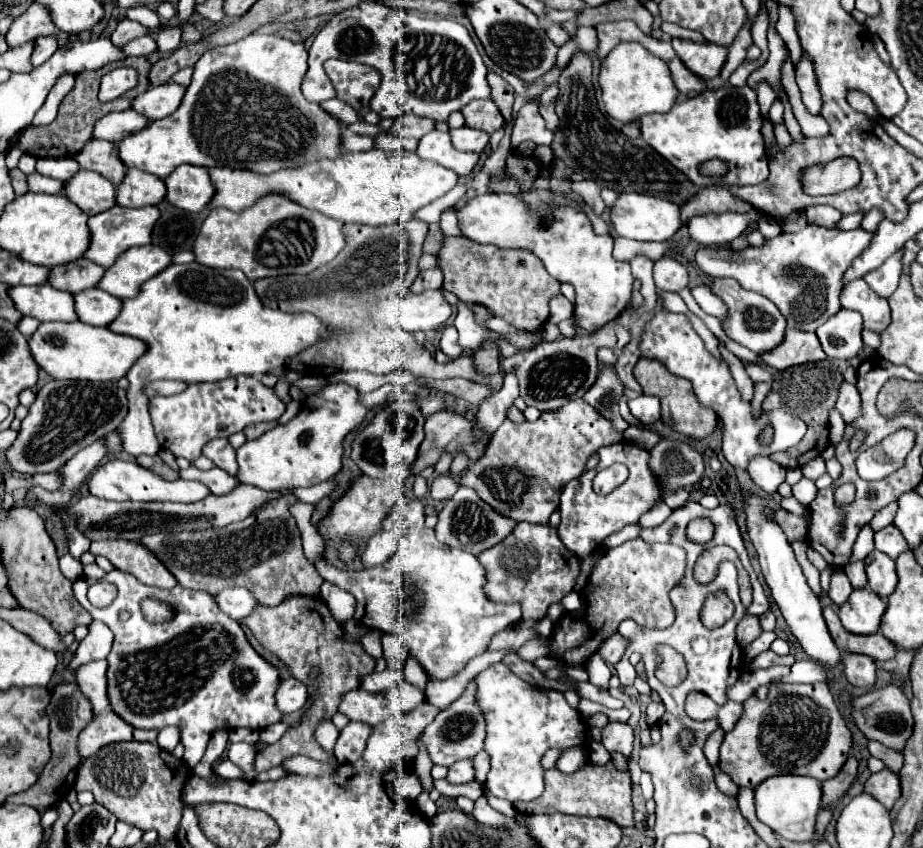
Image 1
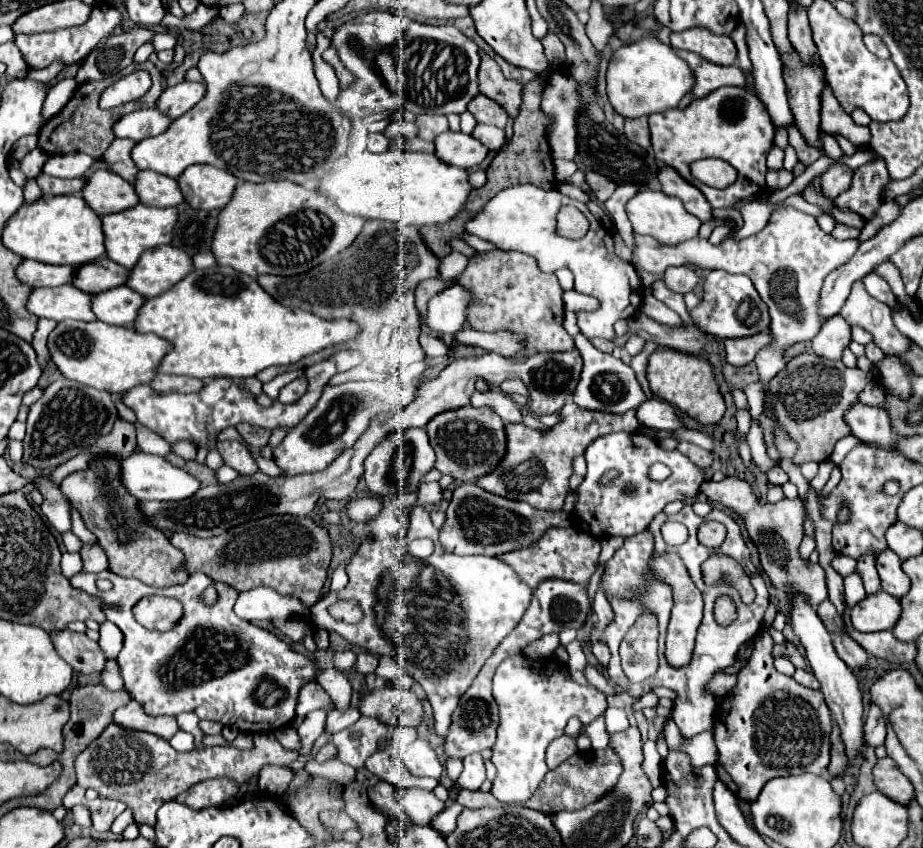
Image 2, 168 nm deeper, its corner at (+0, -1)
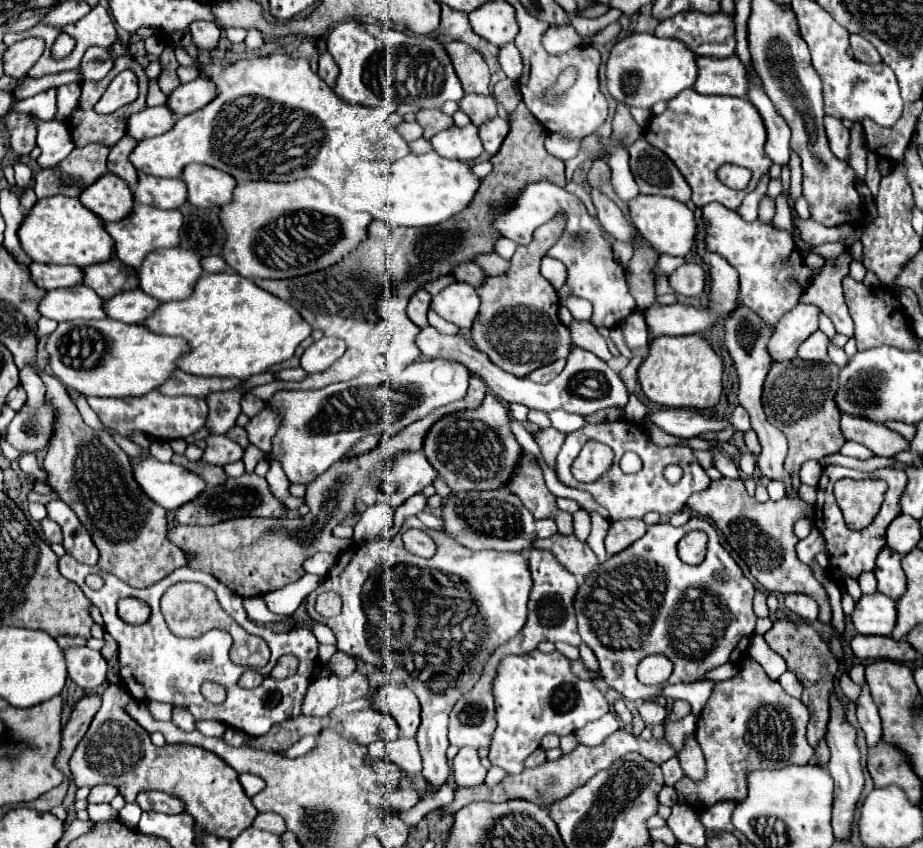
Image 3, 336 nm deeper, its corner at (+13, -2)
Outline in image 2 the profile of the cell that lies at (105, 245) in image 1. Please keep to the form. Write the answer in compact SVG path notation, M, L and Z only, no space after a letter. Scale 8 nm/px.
M137 204L129 210L103 216L101 220L107 240L107 256L125 268L133 268L145 250L157 248L161 244L171 244L171 232L175 228L177 208L151 208L145 204Z

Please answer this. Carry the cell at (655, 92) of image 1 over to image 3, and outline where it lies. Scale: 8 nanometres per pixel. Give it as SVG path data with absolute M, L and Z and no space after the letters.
M632 33L618 41L606 63L608 93L628 107L652 109L658 101L670 101L680 91L690 89L696 81L698 69L692 51L676 39L658 39L650 33Z

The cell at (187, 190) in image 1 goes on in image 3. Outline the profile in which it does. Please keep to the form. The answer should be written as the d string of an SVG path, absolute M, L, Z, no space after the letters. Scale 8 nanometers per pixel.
M186 165L182 179L188 187L188 203L210 209L230 201L236 179L208 165Z

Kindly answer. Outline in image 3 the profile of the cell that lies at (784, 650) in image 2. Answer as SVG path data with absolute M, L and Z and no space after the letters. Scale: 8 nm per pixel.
M776 619L774 627L764 635L768 647L776 653L780 653L792 673L798 675L798 679L804 685L802 701L810 709L810 725L808 725L808 743L816 747L824 735L826 735L826 723L828 723L828 693L834 687L834 675L838 671L838 659L830 653L826 643L818 637L818 633L806 625L806 623L792 623L786 619Z

